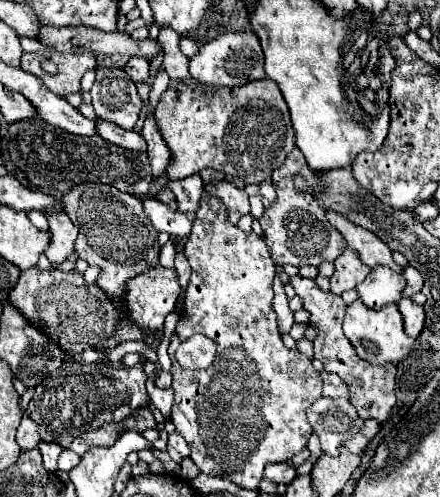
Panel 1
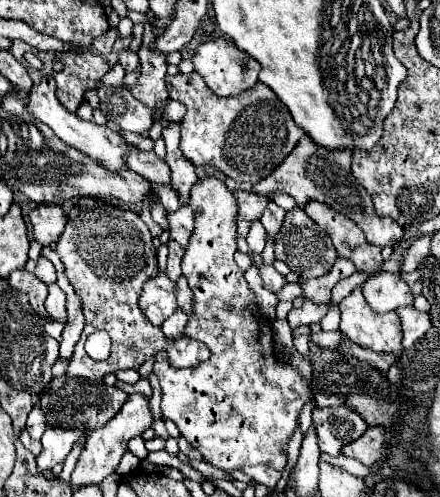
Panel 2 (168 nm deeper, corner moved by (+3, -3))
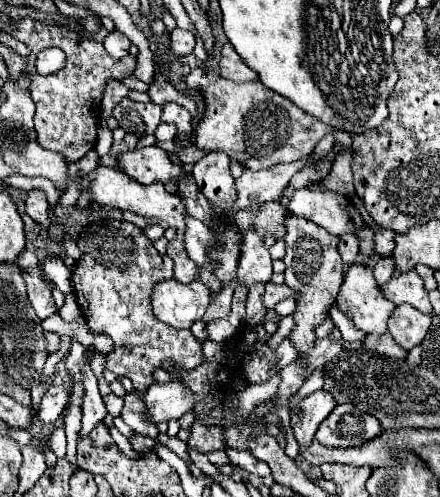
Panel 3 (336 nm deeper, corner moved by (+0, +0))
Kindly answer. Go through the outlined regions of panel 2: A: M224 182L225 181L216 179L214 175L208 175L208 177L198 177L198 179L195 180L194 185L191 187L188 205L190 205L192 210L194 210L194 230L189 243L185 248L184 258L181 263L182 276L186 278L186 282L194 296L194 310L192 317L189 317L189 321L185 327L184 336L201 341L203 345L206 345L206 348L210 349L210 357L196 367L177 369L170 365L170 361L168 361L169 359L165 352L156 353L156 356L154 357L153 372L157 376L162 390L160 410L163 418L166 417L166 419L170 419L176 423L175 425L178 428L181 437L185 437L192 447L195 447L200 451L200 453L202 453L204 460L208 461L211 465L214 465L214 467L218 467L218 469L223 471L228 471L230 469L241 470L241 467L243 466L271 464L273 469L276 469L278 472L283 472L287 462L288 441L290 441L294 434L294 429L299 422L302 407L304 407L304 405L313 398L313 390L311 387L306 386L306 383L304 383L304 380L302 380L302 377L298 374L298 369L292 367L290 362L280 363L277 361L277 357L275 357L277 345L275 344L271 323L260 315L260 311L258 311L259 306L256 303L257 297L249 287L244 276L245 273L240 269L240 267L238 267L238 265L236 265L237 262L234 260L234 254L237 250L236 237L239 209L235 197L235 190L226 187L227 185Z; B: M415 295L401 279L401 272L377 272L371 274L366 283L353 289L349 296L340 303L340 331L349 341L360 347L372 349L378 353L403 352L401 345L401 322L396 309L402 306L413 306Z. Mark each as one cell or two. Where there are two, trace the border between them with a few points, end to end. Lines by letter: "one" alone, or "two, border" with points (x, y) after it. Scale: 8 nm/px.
A: one
B: two, border (361, 286), (362, 295), (375, 312), (394, 311)

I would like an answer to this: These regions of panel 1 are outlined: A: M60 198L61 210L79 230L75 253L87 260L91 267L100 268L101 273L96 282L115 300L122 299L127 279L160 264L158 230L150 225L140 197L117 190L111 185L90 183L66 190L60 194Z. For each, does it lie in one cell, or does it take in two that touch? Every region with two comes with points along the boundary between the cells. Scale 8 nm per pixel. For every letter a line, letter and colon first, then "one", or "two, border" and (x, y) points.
A: one

